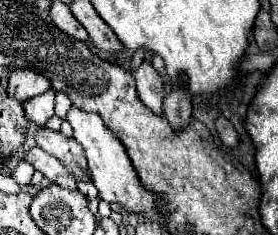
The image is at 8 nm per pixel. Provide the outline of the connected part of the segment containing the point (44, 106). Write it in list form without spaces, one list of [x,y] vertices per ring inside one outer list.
[[[53,89],[23,103],[27,119],[39,127],[43,127],[47,123],[47,119],[53,117],[53,107],[55,107],[55,91]]]

